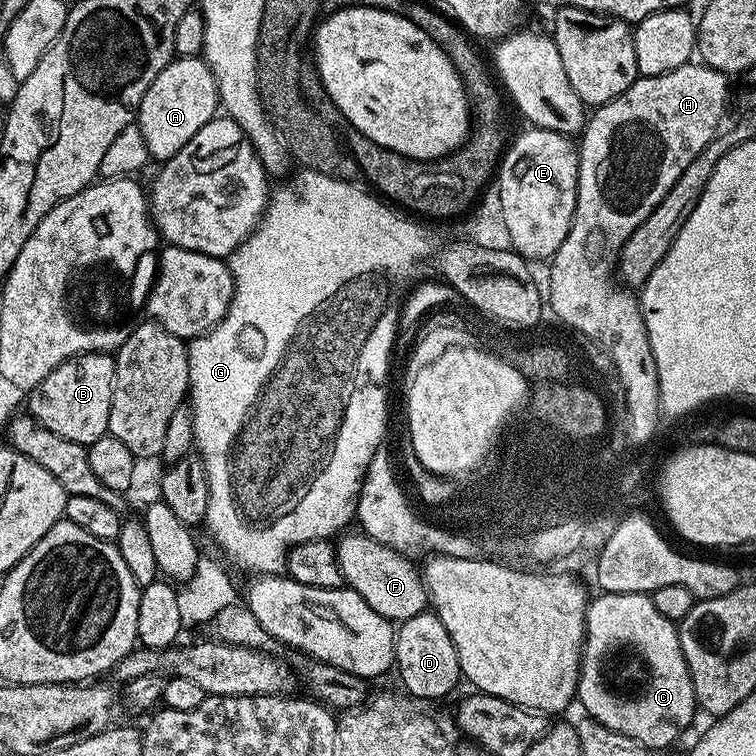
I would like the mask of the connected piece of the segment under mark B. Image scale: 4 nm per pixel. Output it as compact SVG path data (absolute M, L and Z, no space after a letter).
M92 354L79 362L64 364L31 393L31 415L35 416L46 430L63 440L91 446L109 435L114 364L113 361L103 360L100 356L103 355Z

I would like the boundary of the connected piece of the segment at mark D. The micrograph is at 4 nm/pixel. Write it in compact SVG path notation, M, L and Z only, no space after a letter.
M425 610L405 621L401 628L396 636L395 663L398 668L400 664L400 676L409 694L420 700L440 700L450 695L462 684L462 673L456 647L440 617Z

